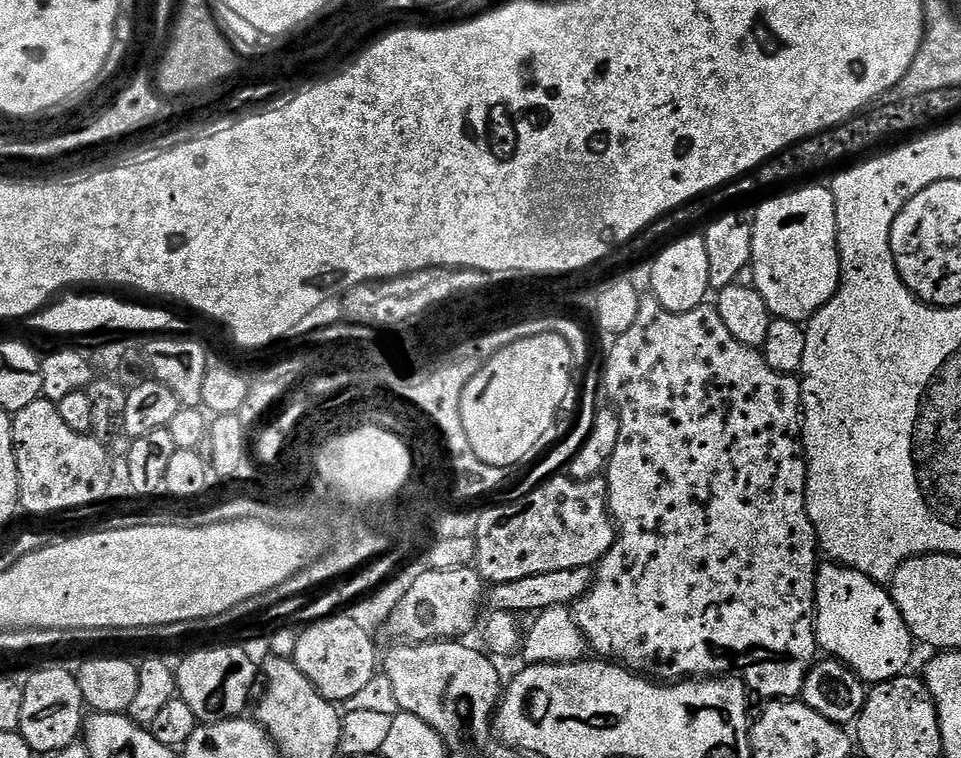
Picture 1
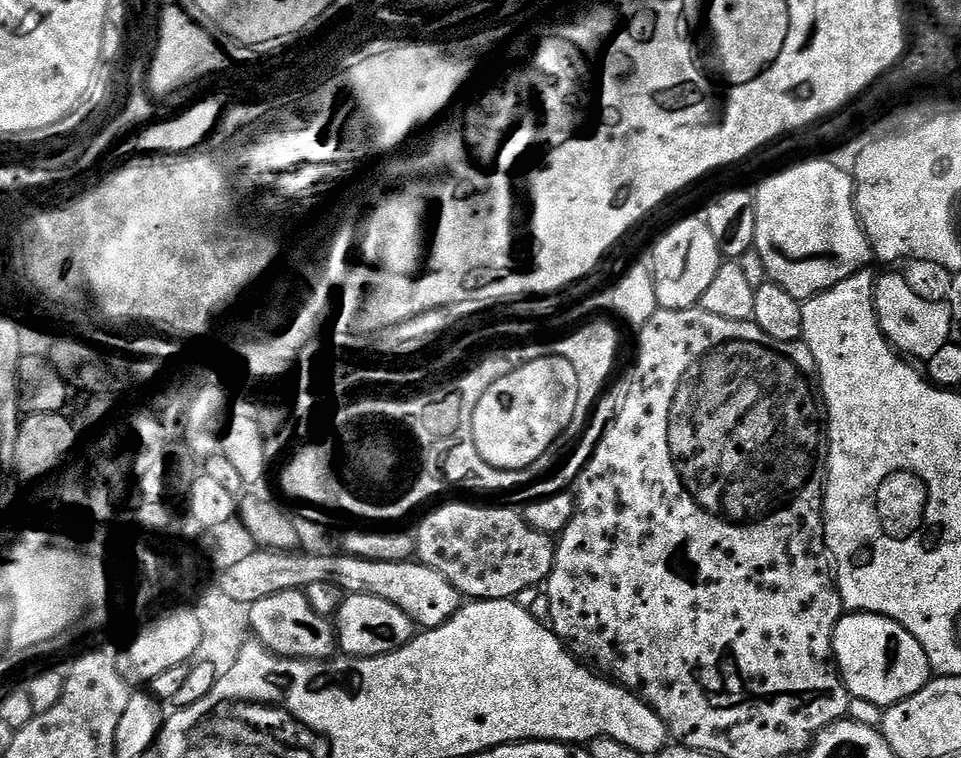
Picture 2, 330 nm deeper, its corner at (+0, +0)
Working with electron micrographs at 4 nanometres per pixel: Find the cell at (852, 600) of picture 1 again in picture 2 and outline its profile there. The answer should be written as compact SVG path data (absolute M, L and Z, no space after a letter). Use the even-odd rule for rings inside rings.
M869 612L841 615L834 630L832 654L849 697L866 699L882 709L918 694L918 690L922 690L922 686L926 686L934 676L926 650L918 646L914 634L890 618Z

